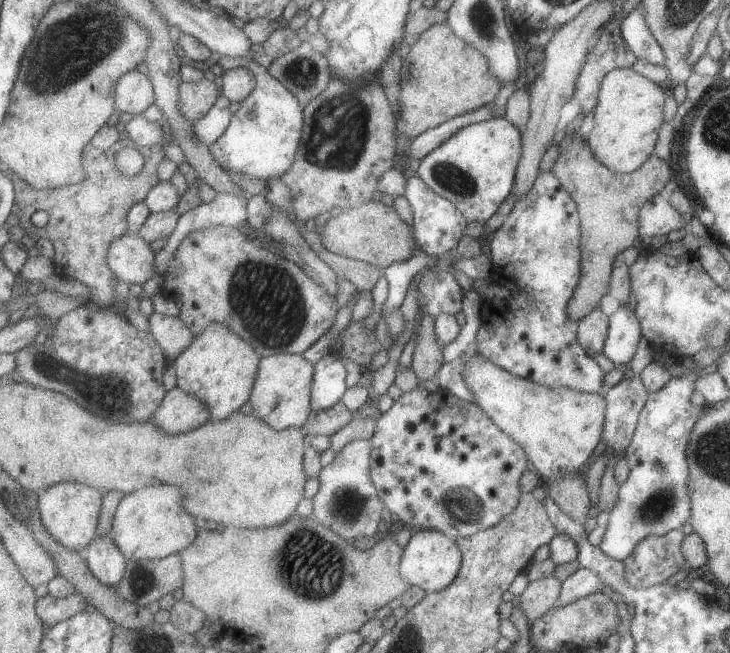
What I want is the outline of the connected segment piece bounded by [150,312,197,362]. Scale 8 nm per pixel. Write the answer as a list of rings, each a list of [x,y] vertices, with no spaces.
[[[156,312],[150,318],[150,323],[170,362],[176,362],[196,340],[196,334],[180,316],[175,318]]]

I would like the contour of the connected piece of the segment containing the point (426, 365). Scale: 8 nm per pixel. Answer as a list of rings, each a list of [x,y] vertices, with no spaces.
[[[426,316],[416,342],[415,362],[413,368],[419,380],[432,381],[432,378],[444,368],[444,348],[437,334],[437,318]]]

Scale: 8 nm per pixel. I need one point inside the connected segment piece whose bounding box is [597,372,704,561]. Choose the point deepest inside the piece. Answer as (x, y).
(654, 500)

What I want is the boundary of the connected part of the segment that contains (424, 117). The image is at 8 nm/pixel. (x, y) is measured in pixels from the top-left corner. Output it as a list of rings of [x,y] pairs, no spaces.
[[[449,23],[426,30],[402,70],[402,110],[397,115],[397,130],[413,139],[458,116],[490,105],[501,88],[484,54],[460,38]]]

